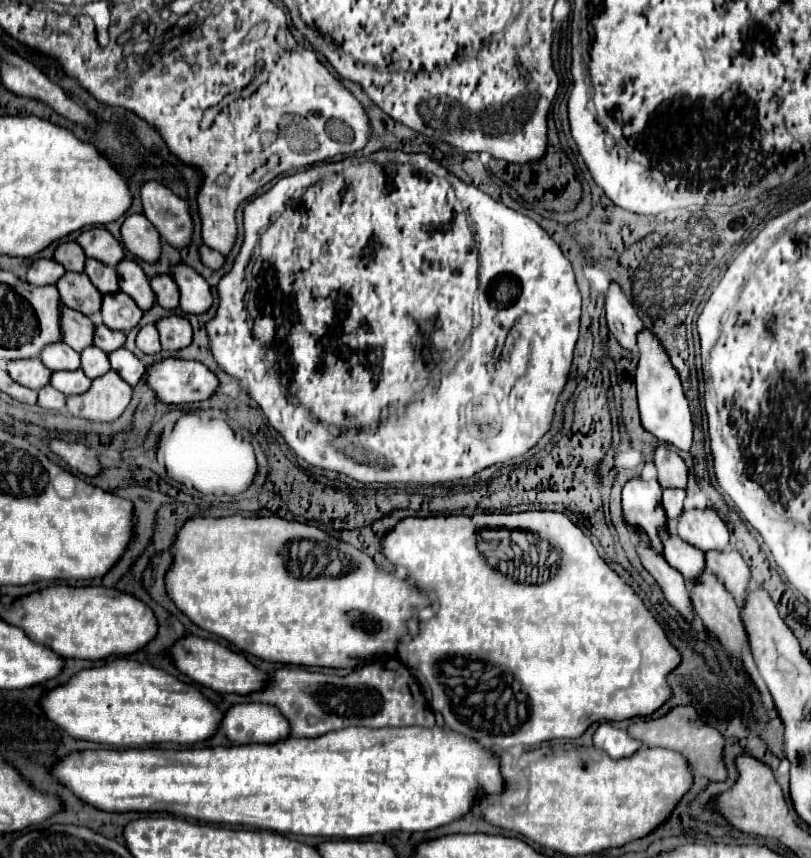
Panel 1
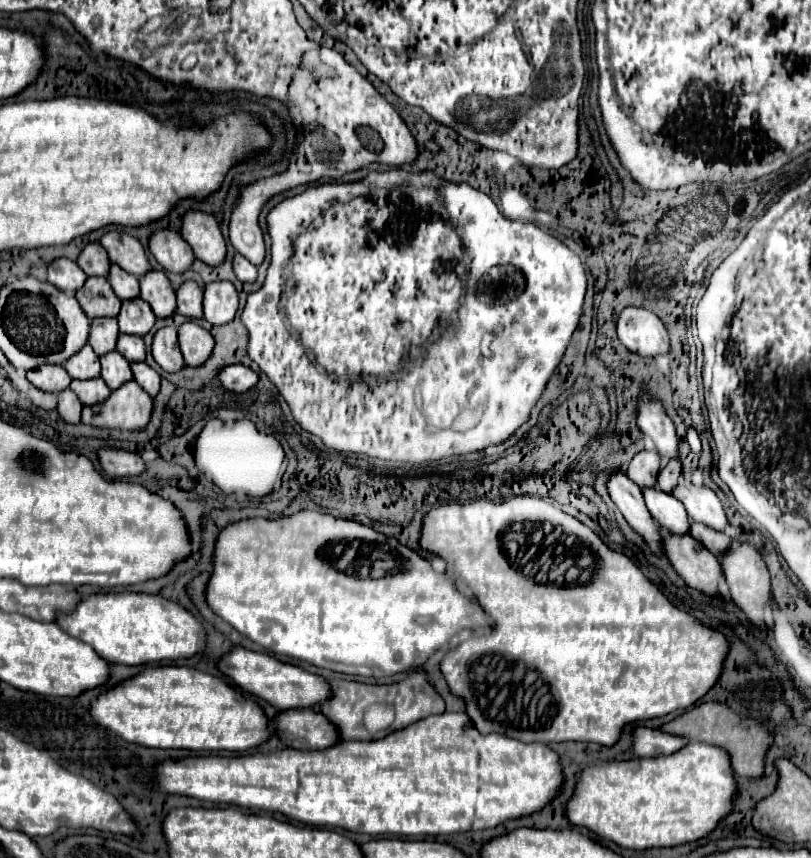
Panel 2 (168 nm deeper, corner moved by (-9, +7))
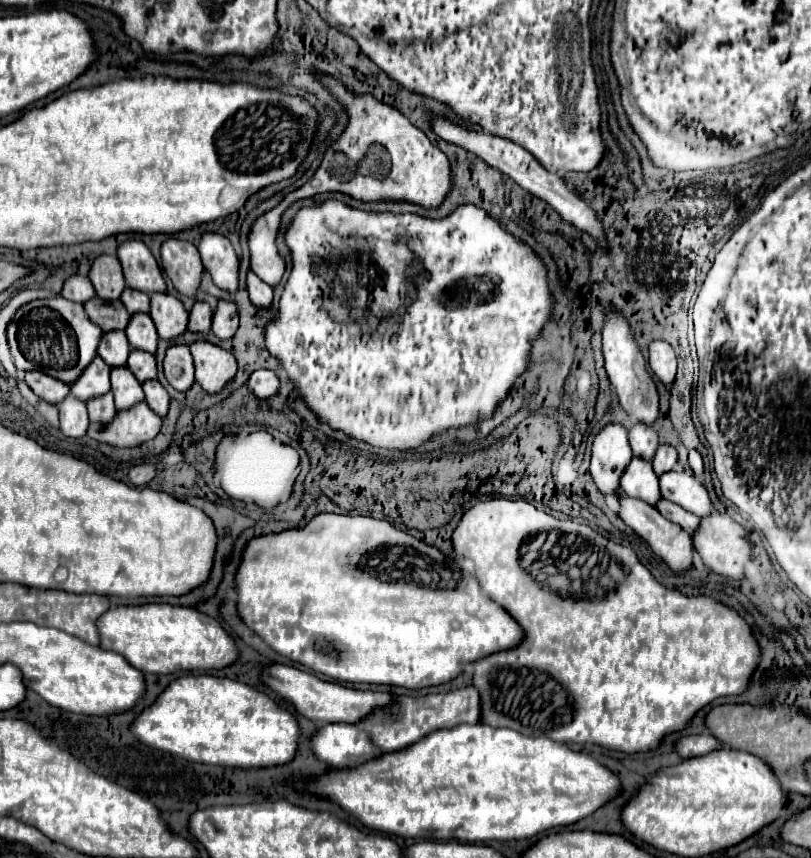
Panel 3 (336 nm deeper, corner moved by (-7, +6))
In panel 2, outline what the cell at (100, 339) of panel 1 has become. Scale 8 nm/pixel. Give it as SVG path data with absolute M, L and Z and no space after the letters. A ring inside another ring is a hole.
M120 334L116 350L128 360L128 362L144 362L146 360L146 346L140 336L126 336Z

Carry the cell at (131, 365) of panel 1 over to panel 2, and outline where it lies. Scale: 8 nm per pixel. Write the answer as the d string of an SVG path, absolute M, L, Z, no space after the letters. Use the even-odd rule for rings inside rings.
M130 364L132 366L132 374L134 374L134 380L152 396L156 398L156 394L160 392L160 374L154 372L148 364Z

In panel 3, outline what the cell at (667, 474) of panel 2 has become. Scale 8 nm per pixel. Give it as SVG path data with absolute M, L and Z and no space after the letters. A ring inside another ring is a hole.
M660 445L658 451L656 451L656 457L652 461L652 469L654 473L660 477L664 473L668 473L678 461L678 455L676 455L676 449L670 447L670 445Z

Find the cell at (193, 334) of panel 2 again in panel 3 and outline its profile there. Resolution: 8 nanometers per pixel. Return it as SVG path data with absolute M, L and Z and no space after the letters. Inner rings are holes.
M194 341L190 345L190 353L194 357L196 381L204 387L204 391L218 393L226 383L234 379L236 359L230 351L208 341Z

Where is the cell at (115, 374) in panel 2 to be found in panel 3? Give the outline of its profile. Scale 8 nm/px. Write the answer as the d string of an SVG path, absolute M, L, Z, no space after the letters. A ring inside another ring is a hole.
M112 367L110 381L112 381L112 393L114 393L116 409L128 409L136 401L144 399L142 385L128 367Z

